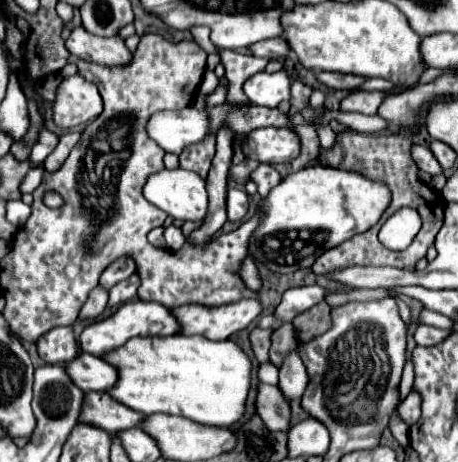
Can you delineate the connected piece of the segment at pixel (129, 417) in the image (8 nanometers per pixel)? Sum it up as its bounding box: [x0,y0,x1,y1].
[80,392,144,434]

